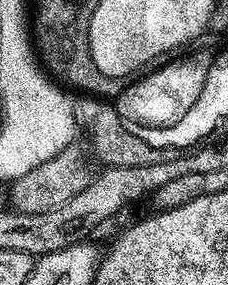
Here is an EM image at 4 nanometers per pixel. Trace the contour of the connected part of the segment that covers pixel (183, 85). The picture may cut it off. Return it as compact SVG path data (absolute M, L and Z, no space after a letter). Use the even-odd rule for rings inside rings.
M193 56L190 60L177 60L174 64L165 64L162 68L155 69L154 72L146 71L141 74L146 76L138 75L130 79L125 89L115 97L115 107L123 126L135 126L135 134L139 132L139 128L147 132L173 130L175 124L181 122L187 110L191 110L202 96L210 63L209 56Z

